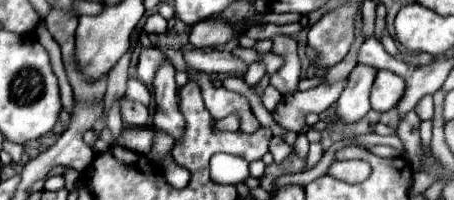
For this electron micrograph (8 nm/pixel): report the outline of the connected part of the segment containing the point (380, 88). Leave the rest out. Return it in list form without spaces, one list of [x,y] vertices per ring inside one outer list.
[[[377,70],[375,84],[371,88],[371,108],[377,112],[387,112],[397,106],[405,90],[405,82],[389,72],[389,70]]]

